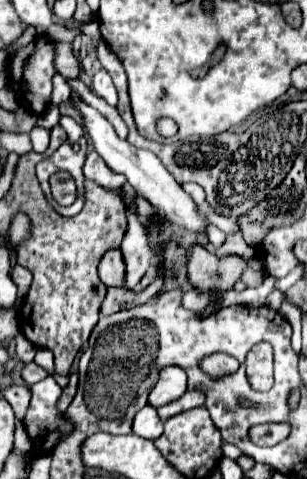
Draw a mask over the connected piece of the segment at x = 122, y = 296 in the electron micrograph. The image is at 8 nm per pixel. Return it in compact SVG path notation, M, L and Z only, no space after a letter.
M157 266L157 276L155 280L141 292L133 292L129 288L109 288L107 290L107 298L103 302L103 310L101 314L115 314L115 312L121 312L121 310L127 310L127 308L135 308L135 306L143 305L143 302L151 300L163 286L163 268Z

